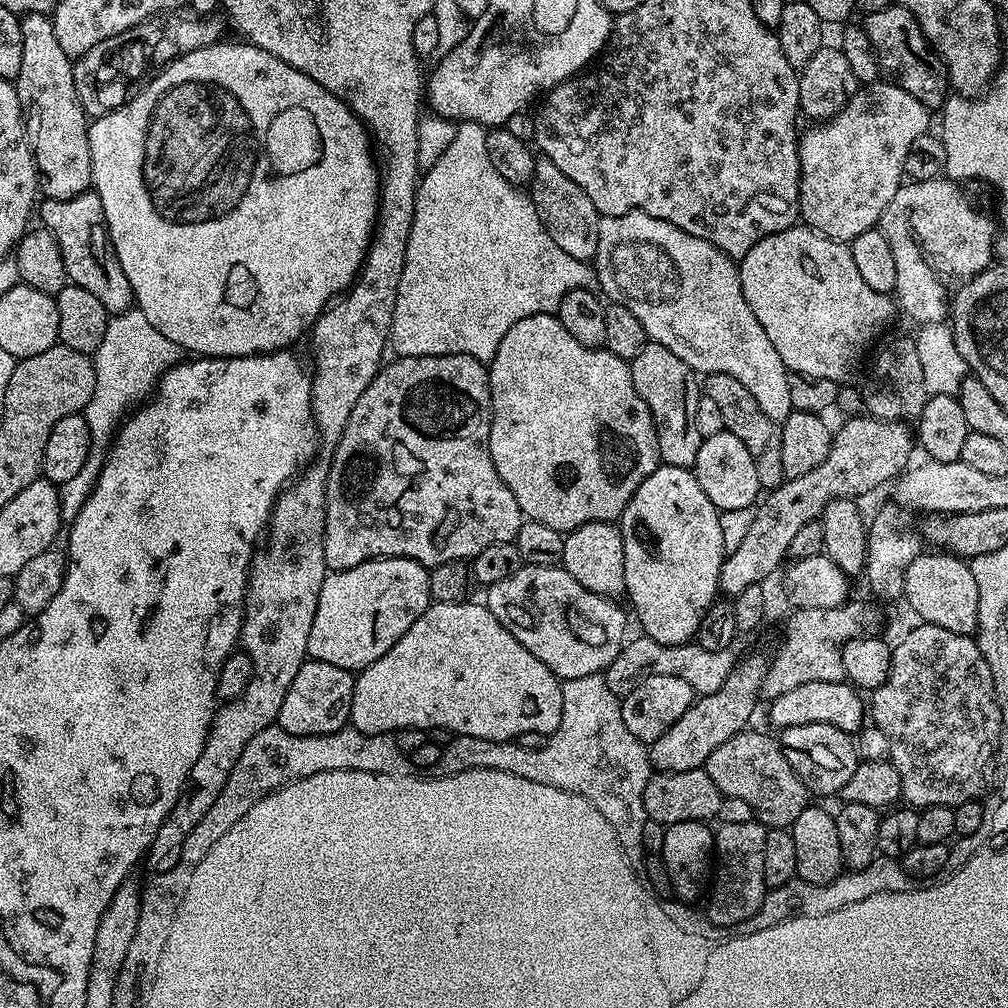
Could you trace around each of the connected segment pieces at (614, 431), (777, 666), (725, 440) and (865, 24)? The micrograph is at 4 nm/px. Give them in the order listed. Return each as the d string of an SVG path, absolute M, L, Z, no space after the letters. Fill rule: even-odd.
M543 312L542 314L530 314L530 318L522 318L522 322L514 322L514 326L506 330L506 338L498 342L498 350L487 365L487 370L492 395L492 425L488 439L488 453L494 462L494 470L498 470L502 482L506 482L510 494L514 494L514 499L518 501L518 506L524 512L525 517L534 522L542 522L542 526L550 526L550 530L558 530L565 534L590 522L619 521L634 490L638 490L638 486L642 486L644 479L662 463L652 415L646 402L642 402L638 390L634 390L631 363L618 358L605 347L582 346L582 342L577 342L571 336L570 330L562 326L559 315Z
M849 599L833 608L798 608L791 613L788 625L784 628L784 641L771 657L768 673L764 679L763 695L775 698L794 690L794 686L806 686L806 682L841 682L845 679L842 666L842 646L859 636L880 636L884 628L884 612L868 600Z
M728 431L710 434L701 439L698 446L698 458L692 464L692 473L698 478L698 486L706 493L706 498L720 512L752 508L761 499L762 489L758 482L758 466L750 458L750 450L740 439Z
M892 2L889 8L880 8L862 20L862 27L870 38L870 46L876 52L880 71L891 83L896 84L906 94L914 94L930 110L940 110L950 95L950 85L944 63L933 52L928 39L922 34L914 14Z

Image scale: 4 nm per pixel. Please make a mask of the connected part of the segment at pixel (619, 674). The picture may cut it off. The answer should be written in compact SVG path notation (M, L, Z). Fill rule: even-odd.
M643 634L637 635L637 640L629 639L624 647L620 649L618 658L610 662L602 675L610 686L615 696L621 698L630 694L634 686L638 686L641 680L666 674L670 678L682 678L682 682L690 682L693 693L700 696L714 694L726 682L726 678L732 673L738 663L738 656L732 648L722 650L706 650L698 643L689 642L686 644L663 644L654 642L654 638Z

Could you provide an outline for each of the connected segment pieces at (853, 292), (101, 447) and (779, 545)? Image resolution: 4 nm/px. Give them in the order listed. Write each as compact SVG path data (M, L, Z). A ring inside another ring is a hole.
M793 226L762 238L762 242L750 246L748 253L739 257L738 267L742 294L746 302L750 302L750 310L754 310L754 318L758 318L762 330L766 330L766 338L770 338L774 350L778 350L778 358L782 358L789 372L810 378L847 381L856 363L863 358L868 343L898 312L889 293L872 289L862 279L847 243L821 236L807 226Z
M133 306L126 312L118 312L108 317L106 334L102 338L102 346L90 356L94 366L96 381L94 394L83 410L86 426L90 426L92 449L86 458L86 466L70 478L70 482L59 485L60 502L65 509L79 510L86 502L96 486L96 479L104 465L105 455L110 447L110 441L118 425L141 402L147 401L153 395L154 389L160 383L160 377L174 365L181 363L182 349L166 334L158 334L150 322L146 322L146 314Z
M867 414L853 416L843 423L840 429L835 429L830 454L826 454L822 466L810 470L810 474L785 479L784 483L771 489L759 501L754 511L754 522L750 522L750 530L746 530L738 550L725 555L719 586L719 591L725 597L734 598L750 586L764 584L767 576L774 575L776 571L779 573L788 556L788 547L794 534L798 534L806 522L819 520L820 513L830 501L861 498L884 483L887 485L895 481L909 467L913 459L914 432L907 423L878 420Z

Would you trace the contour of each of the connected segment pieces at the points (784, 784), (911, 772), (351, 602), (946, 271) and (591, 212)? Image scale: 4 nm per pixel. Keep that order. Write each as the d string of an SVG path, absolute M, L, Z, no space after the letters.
M745 730L734 734L734 738L726 738L726 742L710 754L703 769L714 778L714 786L718 786L721 797L746 802L753 817L765 828L791 829L798 814L809 807L809 790L790 766L779 739L775 735L752 731Z
M923 622L917 623L917 628L912 628L892 648L892 661L890 662L890 674L882 686L878 686L870 696L870 720L886 738L890 738L890 754L888 759L892 761L894 770L898 770L898 778L902 782L900 791L903 803L917 810L923 810L930 806L955 806L967 800L980 800L989 791L996 775L996 749L1001 747L1000 723L1004 716L1000 713L1000 700L996 697L997 673L988 664L988 658L982 654L979 643L972 636L954 634L942 626L934 626Z
M401 556L367 560L341 572L329 571L322 582L322 594L318 594L314 626L310 626L309 657L342 666L353 674L378 662L433 603L428 573L424 565Z
M947 178L901 183L898 194L890 198L890 206L880 216L878 227L890 242L898 273L895 303L901 313L917 320L920 326L938 323L949 315L952 280L970 280L994 260L992 244L998 235L997 221L975 212L960 188L957 181Z
M542 158L537 161L528 186L528 195L550 238L554 239L566 254L585 262L595 257L601 215L594 202L586 197L586 192L554 166L552 160Z

